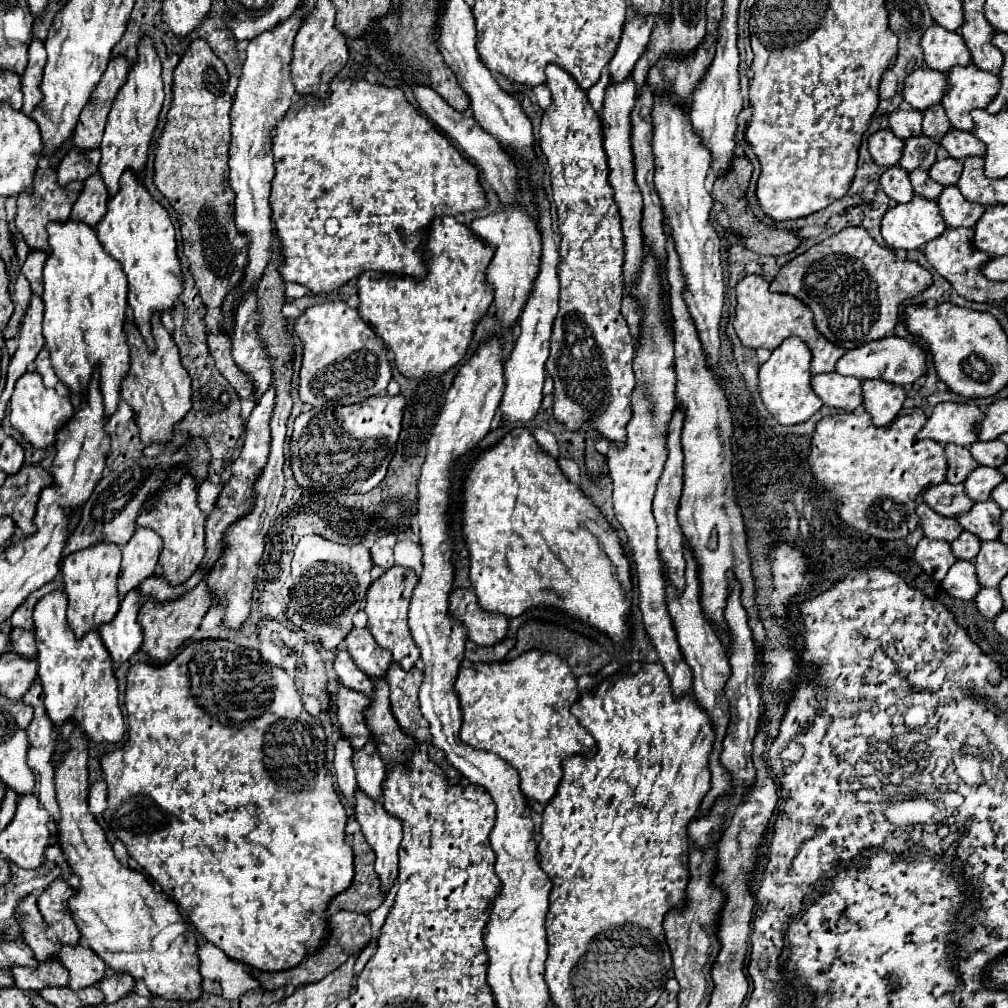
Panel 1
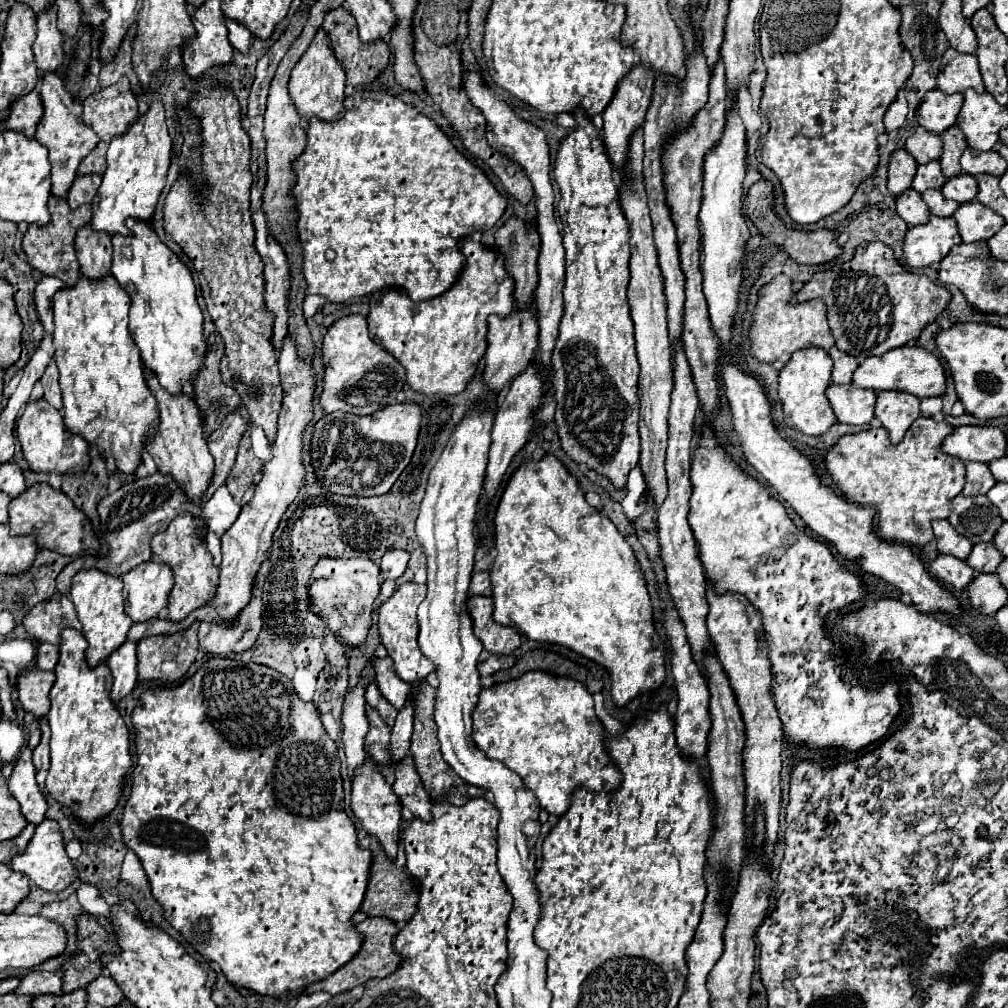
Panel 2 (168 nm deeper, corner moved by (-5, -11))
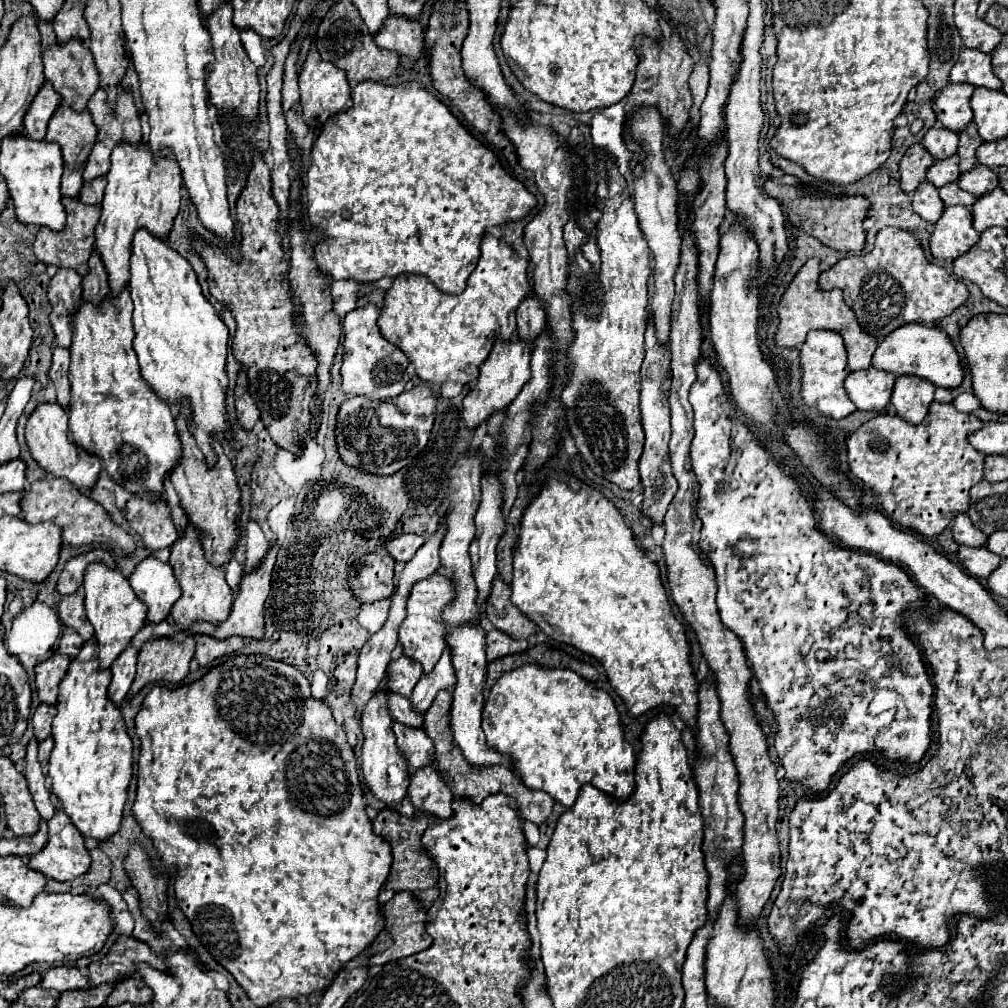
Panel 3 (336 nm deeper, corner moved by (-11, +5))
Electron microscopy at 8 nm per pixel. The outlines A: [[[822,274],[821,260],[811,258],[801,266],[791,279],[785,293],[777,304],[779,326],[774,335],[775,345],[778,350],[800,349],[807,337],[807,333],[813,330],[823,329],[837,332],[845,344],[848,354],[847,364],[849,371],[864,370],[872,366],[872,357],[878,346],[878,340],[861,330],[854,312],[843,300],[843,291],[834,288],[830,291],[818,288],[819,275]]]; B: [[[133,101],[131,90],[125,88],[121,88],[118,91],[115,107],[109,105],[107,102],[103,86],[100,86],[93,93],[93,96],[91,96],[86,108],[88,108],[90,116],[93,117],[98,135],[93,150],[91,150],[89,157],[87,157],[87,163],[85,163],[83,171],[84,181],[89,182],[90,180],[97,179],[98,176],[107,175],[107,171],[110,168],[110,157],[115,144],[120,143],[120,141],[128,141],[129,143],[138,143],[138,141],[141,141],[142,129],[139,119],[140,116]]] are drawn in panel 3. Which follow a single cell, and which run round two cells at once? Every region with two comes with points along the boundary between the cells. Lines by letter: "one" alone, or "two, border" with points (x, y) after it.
A: one
B: one

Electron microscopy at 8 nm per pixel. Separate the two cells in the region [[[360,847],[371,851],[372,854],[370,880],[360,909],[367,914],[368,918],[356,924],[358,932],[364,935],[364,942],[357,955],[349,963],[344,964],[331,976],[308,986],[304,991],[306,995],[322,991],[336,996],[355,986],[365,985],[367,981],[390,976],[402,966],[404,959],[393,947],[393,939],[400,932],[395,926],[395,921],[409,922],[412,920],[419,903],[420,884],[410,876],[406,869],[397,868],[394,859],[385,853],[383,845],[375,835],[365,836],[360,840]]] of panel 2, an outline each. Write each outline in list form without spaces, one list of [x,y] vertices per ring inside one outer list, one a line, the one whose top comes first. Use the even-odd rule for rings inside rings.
[[[375,835],[365,836],[360,840],[360,847],[371,851],[372,854],[370,880],[360,910],[368,917],[387,917],[396,922],[411,921],[419,903],[419,882],[412,878],[406,869],[399,870],[397,868],[394,859],[385,853],[383,845]]]
[[[368,917],[363,922],[356,924],[356,929],[358,929],[360,934],[364,935],[364,942],[357,955],[349,963],[344,964],[342,968],[331,974],[331,976],[308,986],[304,994],[309,995],[313,994],[313,992],[322,991],[336,996],[337,994],[355,988],[355,986],[365,985],[367,981],[390,976],[402,966],[404,959],[393,947],[393,939],[400,932],[399,928],[395,926],[394,920],[389,920],[387,917]]]

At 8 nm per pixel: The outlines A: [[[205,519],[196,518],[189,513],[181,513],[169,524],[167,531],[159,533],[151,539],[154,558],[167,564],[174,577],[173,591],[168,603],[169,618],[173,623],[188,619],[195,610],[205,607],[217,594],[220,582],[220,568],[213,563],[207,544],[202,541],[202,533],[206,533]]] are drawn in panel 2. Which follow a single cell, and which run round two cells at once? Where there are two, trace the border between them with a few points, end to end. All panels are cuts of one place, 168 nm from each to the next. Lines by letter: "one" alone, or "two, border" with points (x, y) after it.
A: one

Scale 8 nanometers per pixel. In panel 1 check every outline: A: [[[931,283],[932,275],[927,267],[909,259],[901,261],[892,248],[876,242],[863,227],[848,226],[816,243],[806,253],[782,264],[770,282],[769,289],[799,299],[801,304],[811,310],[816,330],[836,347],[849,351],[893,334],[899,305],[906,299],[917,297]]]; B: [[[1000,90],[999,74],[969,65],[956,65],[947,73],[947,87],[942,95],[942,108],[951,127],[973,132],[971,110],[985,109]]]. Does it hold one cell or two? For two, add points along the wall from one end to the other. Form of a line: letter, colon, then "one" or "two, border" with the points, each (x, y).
A: one
B: one

